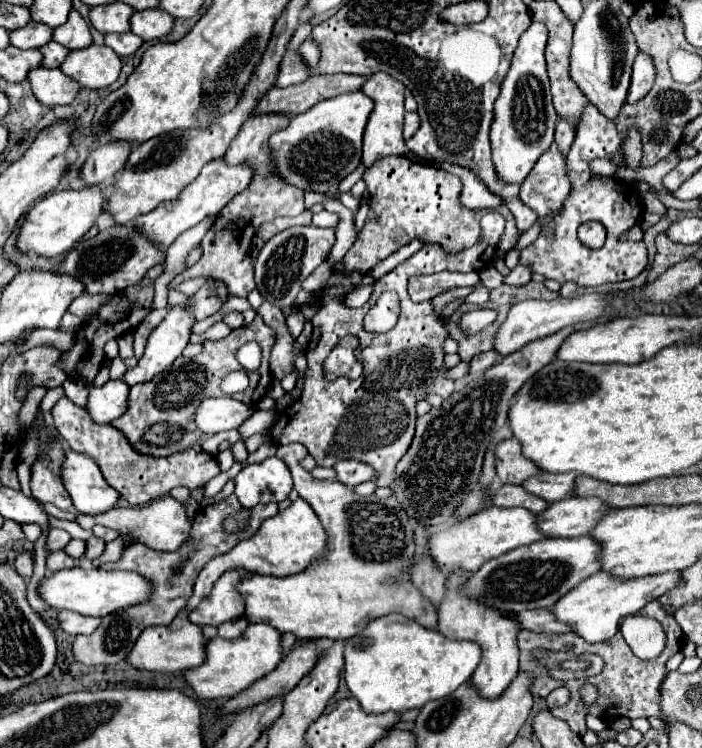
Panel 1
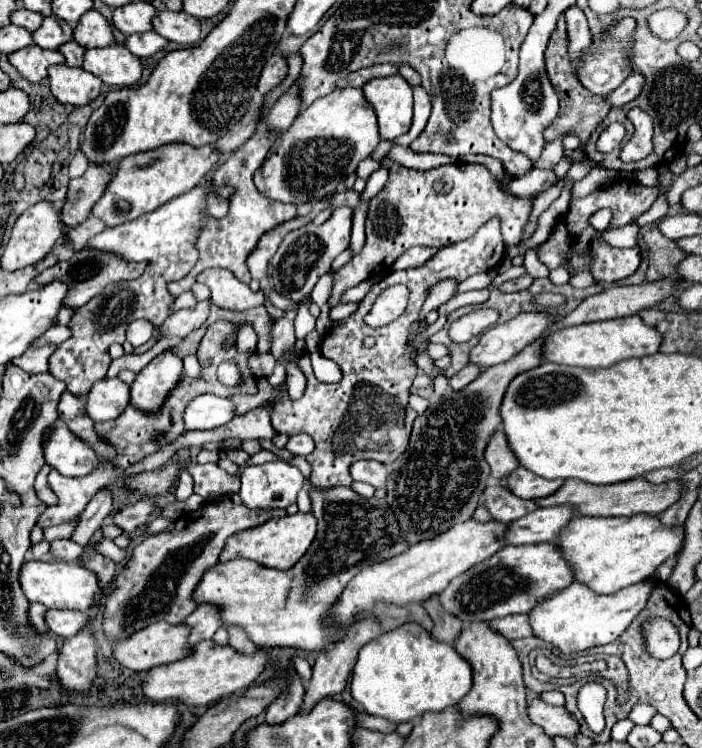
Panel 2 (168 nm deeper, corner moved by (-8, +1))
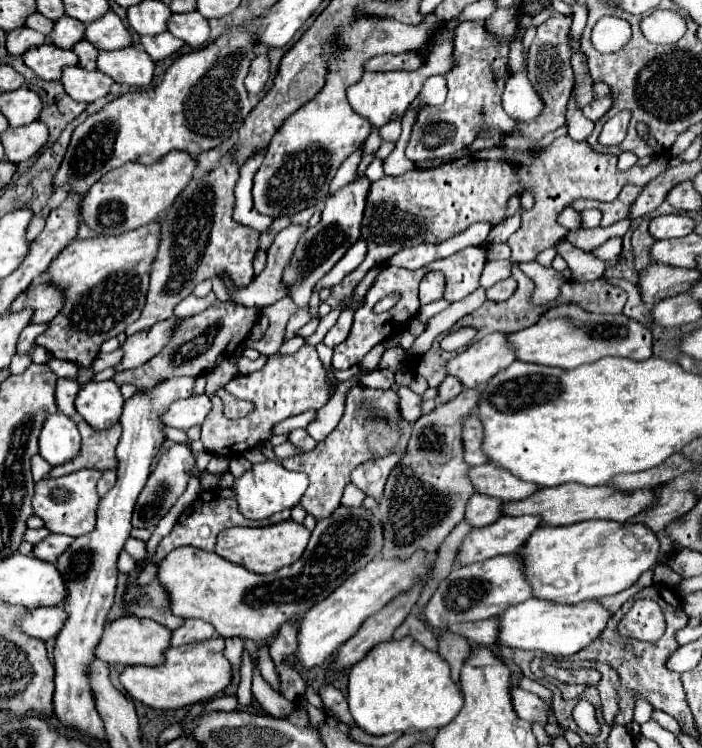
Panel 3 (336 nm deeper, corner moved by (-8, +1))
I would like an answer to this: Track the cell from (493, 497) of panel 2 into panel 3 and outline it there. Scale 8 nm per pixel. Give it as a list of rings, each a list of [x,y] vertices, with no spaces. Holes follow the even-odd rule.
[[[474,493],[474,495],[468,499],[464,519],[466,519],[472,527],[484,527],[484,525],[490,525],[490,523],[494,523],[496,519],[502,517],[500,507],[502,507],[502,501],[500,501],[500,499],[492,499],[492,497],[488,497],[488,495]]]

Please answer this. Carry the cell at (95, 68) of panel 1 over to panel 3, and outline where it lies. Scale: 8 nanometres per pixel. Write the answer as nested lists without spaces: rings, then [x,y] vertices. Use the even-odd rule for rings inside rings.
[[[126,47],[118,51],[100,51],[98,69],[110,75],[116,83],[132,87],[148,87],[154,77],[154,61],[140,47]]]

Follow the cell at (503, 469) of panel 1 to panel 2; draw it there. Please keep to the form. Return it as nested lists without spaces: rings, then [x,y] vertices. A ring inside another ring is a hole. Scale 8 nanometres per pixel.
[[[496,431],[492,435],[484,457],[496,479],[506,479],[516,467],[520,467],[520,463],[516,463],[516,455],[508,451],[508,439],[504,439],[502,431]]]

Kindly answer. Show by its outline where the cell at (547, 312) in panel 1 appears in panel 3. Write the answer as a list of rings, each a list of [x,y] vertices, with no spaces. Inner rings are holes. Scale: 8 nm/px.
[[[492,333],[452,357],[446,363],[446,373],[460,379],[464,387],[472,389],[492,379],[514,359],[512,347],[506,343],[506,333]]]

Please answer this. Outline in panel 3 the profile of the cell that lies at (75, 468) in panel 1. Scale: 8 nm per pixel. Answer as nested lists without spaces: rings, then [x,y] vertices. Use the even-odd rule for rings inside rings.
[[[64,413],[48,415],[40,431],[40,455],[44,455],[44,459],[56,467],[76,457],[78,451],[80,433],[76,423]]]

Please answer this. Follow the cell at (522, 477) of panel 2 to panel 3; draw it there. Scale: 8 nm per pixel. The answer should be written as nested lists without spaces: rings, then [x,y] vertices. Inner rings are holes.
[[[492,463],[472,467],[468,471],[468,477],[478,493],[498,497],[502,501],[526,499],[528,495],[532,495],[538,489],[534,483],[524,483],[516,479],[514,475],[510,475],[508,471],[494,467]]]

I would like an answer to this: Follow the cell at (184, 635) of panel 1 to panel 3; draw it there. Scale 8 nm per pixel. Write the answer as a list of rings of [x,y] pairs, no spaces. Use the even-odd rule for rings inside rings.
[[[134,615],[120,617],[104,625],[104,635],[96,647],[96,657],[106,663],[120,665],[158,665],[164,661],[164,649],[170,645],[170,629],[152,623],[152,619],[140,619]]]

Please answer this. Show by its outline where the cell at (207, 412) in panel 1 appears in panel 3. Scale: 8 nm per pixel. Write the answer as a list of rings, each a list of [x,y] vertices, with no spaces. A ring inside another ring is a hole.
[[[192,395],[188,399],[178,399],[178,403],[172,403],[162,413],[162,423],[186,431],[192,425],[200,425],[210,409],[212,403],[206,395]]]

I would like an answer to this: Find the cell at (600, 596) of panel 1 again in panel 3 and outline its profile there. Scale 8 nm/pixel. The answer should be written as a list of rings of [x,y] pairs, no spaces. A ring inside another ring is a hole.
[[[528,599],[524,603],[508,607],[500,613],[496,643],[512,649],[542,651],[548,655],[574,655],[590,645],[606,627],[610,611],[596,601],[582,601],[576,605],[552,605],[540,599]]]

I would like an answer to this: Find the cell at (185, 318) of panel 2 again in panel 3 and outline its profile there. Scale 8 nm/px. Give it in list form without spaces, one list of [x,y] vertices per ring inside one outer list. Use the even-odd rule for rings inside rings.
[[[176,317],[166,319],[162,323],[156,323],[154,327],[140,331],[132,337],[126,337],[126,341],[120,345],[124,351],[122,361],[114,367],[116,371],[126,371],[126,369],[136,369],[144,365],[148,359],[152,359],[172,337],[174,327],[176,327]]]

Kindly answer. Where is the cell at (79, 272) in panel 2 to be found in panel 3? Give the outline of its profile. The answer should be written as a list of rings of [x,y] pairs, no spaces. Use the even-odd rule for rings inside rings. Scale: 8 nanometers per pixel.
[[[32,283],[10,307],[10,311],[32,309],[32,323],[50,323],[62,309],[62,293],[48,283]]]

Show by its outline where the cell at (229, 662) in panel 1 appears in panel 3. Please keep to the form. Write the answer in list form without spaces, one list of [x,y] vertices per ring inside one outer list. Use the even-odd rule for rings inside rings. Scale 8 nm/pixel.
[[[216,637],[204,643],[192,643],[192,645],[182,645],[182,647],[168,647],[164,651],[164,663],[150,667],[150,665],[126,665],[120,673],[120,683],[122,687],[130,693],[132,699],[148,705],[148,707],[156,707],[156,709],[180,709],[184,705],[194,705],[200,701],[208,701],[210,697],[218,695],[220,691],[224,691],[230,685],[230,673],[232,673],[232,665],[226,661],[226,657],[222,655],[224,651],[225,639]]]

